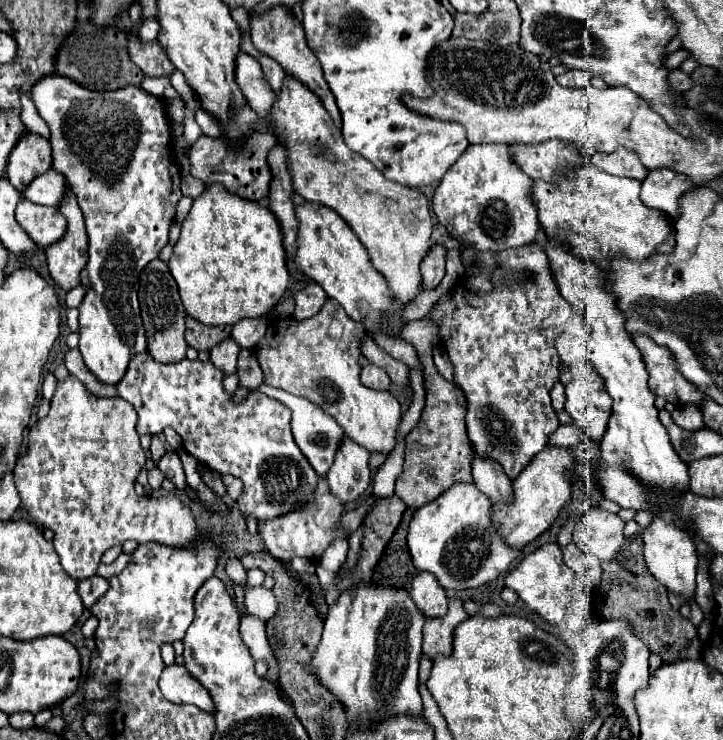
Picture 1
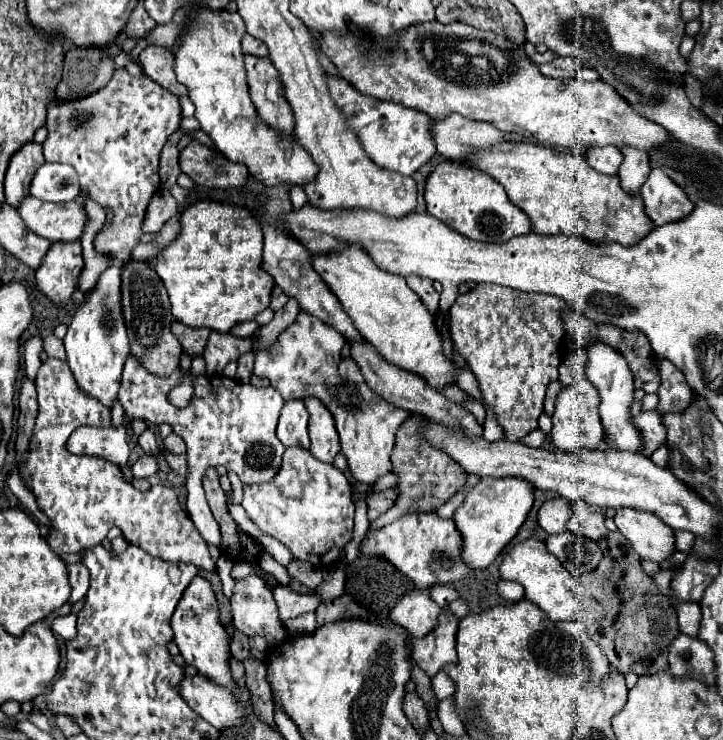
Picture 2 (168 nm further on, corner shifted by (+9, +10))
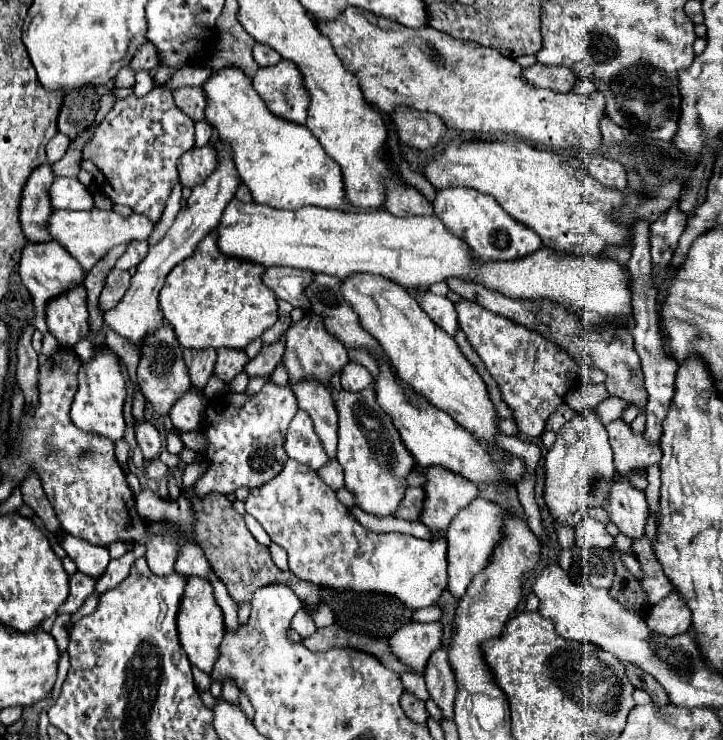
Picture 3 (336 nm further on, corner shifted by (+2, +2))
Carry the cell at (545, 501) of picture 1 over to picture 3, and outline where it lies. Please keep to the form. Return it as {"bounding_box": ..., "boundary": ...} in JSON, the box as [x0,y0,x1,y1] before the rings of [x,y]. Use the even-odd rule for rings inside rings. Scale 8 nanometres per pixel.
{"bounding_box":[446,498,504,598],"boundary":[[[474,498],[464,510],[456,514],[452,520],[448,532],[446,532],[446,544],[448,544],[448,592],[452,596],[460,598],[472,578],[484,568],[484,562],[490,560],[492,550],[498,546],[502,538],[502,520],[504,518],[504,508],[498,506],[496,502],[484,500],[484,498]]]}

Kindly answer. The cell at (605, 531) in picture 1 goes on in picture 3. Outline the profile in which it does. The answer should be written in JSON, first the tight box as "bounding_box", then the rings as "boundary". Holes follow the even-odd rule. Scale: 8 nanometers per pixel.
{"bounding_box":[576,516,614,548],"boundary":[[[588,516],[580,522],[580,526],[576,526],[576,544],[580,548],[610,548],[614,538],[606,532],[604,524]]]}

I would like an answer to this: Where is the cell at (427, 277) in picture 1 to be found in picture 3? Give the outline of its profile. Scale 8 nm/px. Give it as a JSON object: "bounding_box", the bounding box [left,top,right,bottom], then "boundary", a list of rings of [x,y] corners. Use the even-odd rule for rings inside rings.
{"bounding_box":[418,292,458,336],"boundary":[[[432,292],[420,294],[418,296],[418,304],[422,306],[422,310],[430,316],[432,322],[436,322],[444,332],[448,332],[450,336],[456,336],[458,330],[458,318],[456,318],[456,310],[454,304],[444,298],[444,296],[436,296]]]}

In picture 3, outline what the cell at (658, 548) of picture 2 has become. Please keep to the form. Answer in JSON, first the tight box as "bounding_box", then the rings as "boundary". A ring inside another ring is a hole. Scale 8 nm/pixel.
{"bounding_box":[608,476,648,538],"boundary":[[[626,476],[616,478],[612,494],[608,498],[608,516],[628,538],[640,538],[648,516],[648,504],[642,490],[628,484]]]}

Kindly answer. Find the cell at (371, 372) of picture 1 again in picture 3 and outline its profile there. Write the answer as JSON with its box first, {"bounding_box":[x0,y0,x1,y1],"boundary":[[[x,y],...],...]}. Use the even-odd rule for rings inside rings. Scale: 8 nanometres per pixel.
{"bounding_box":[340,362,374,392],"boundary":[[[348,362],[340,372],[342,388],[348,390],[348,392],[360,392],[360,390],[368,388],[372,384],[372,380],[374,378],[370,376],[370,372],[356,362]]]}

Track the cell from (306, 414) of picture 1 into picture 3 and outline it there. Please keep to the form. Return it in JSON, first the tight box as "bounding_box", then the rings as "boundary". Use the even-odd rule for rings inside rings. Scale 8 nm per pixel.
{"bounding_box":[284,410,328,470],"boundary":[[[298,410],[294,420],[290,422],[284,448],[290,458],[310,466],[312,470],[318,470],[320,466],[324,466],[328,462],[322,442],[318,438],[318,434],[314,432],[312,420],[304,410]]]}

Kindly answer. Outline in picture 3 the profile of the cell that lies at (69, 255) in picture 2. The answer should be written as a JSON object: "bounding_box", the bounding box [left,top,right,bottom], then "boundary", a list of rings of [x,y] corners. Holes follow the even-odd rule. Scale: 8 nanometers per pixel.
{"bounding_box":[46,288,88,348],"boundary":[[[72,288],[64,296],[54,298],[46,312],[48,332],[58,340],[58,346],[72,348],[88,336],[86,288]]]}

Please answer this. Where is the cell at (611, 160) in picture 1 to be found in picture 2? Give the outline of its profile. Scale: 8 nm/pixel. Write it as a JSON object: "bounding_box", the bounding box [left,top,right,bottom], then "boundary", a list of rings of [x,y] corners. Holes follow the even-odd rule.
{"bounding_box":[587,144,621,174],"boundary":[[[613,144],[591,148],[587,152],[587,162],[601,174],[617,174],[617,166],[621,166],[621,150]]]}

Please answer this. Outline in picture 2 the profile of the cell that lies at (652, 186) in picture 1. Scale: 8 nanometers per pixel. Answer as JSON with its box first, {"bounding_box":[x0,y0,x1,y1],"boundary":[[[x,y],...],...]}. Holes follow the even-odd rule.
{"bounding_box":[641,168,695,226],"boundary":[[[651,168],[645,186],[641,186],[641,198],[645,202],[647,216],[655,226],[677,222],[695,208],[683,188],[677,186],[661,168]]]}

